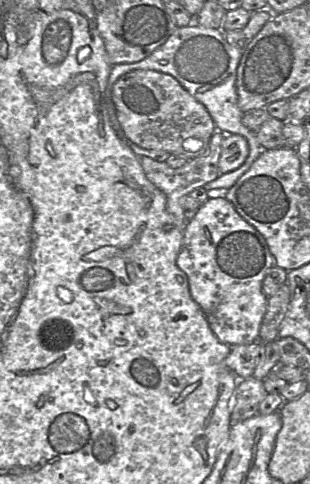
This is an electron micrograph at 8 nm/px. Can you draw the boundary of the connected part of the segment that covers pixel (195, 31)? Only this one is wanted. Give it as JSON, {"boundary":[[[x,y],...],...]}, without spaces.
{"boundary":[[[197,23],[177,27],[168,39],[149,56],[134,63],[119,63],[112,65],[108,78],[107,90],[111,91],[114,83],[124,74],[133,70],[154,70],[174,77],[182,87],[203,104],[209,112],[217,131],[223,134],[239,134],[246,138],[249,144],[249,154],[246,161],[237,169],[221,174],[217,179],[207,183],[207,190],[231,188],[237,180],[251,167],[259,155],[266,150],[257,140],[256,132],[249,130],[242,123],[245,114],[238,106],[236,90],[237,68],[243,54],[243,49],[230,45],[225,38],[225,31],[206,28]]]}

